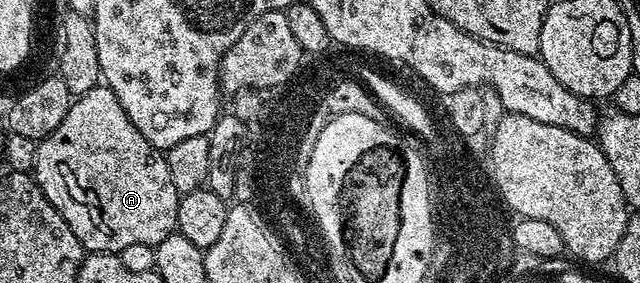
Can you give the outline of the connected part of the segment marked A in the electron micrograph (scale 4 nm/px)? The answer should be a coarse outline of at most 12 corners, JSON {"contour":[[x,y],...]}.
{"contour":[[104,85],[31,174],[86,252],[177,230],[164,154]]}

